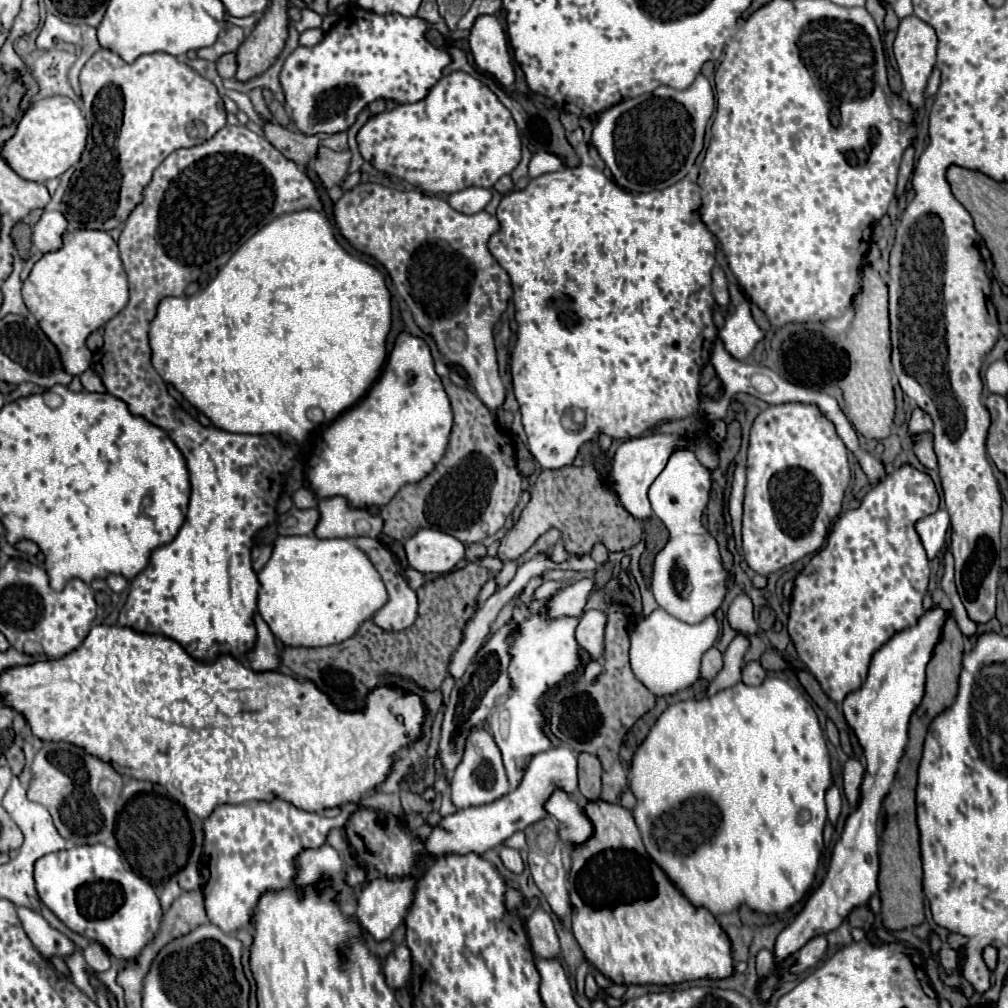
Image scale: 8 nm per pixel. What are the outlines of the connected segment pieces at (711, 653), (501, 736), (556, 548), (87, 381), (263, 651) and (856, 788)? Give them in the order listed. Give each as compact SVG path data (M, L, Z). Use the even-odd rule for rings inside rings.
M712 646L702 658L702 678L712 680L720 672L720 668L722 668L722 652L716 646Z
M534 600L530 604L530 612L526 620L520 622L516 640L510 648L512 662L510 662L510 678L514 692L504 702L504 706L494 708L490 714L490 732L502 752L504 768L510 780L510 788L516 790L528 762L536 752L546 752L550 748L550 740L544 736L544 716L538 710L540 696L554 684L558 684L566 674L574 672L580 666L578 644L574 638L574 630L578 626L578 618L560 618L550 620L542 618L540 610L544 608L546 600Z
M556 542L556 544L552 546L552 550L548 552L548 558L550 558L552 562L556 562L556 564L560 564L560 562L566 562L566 560L568 560L568 552L564 550L562 542Z
M86 370L82 376L80 376L80 380L82 380L82 386L88 390L88 392L104 392L106 388L102 386L102 380L98 378L98 374L94 372L94 370Z
M260 614L254 616L256 622L256 630L258 630L258 640L254 650L248 654L250 666L254 672L274 672L280 670L280 654L278 654L278 646L276 640L272 636L272 630L268 628L268 624L260 618Z
M848 758L844 764L842 772L842 782L844 782L844 794L852 806L858 804L860 798L860 784L864 776L864 766L856 758Z

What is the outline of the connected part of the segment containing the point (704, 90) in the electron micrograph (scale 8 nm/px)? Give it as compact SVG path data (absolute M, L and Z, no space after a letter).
M698 74L686 90L660 86L654 92L622 100L600 112L592 126L592 144L610 168L616 184L628 192L664 190L682 180L704 150L706 126L716 108L712 84Z

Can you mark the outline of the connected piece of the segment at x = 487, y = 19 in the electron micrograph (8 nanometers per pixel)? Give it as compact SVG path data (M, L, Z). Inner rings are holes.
M478 16L470 28L470 50L476 64L494 74L500 84L508 86L514 82L512 60L508 54L508 40L496 16Z

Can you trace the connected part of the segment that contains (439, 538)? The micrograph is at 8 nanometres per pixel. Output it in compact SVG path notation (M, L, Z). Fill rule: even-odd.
M432 528L416 532L406 540L404 548L410 566L424 574L448 574L464 558L464 544L460 540Z

